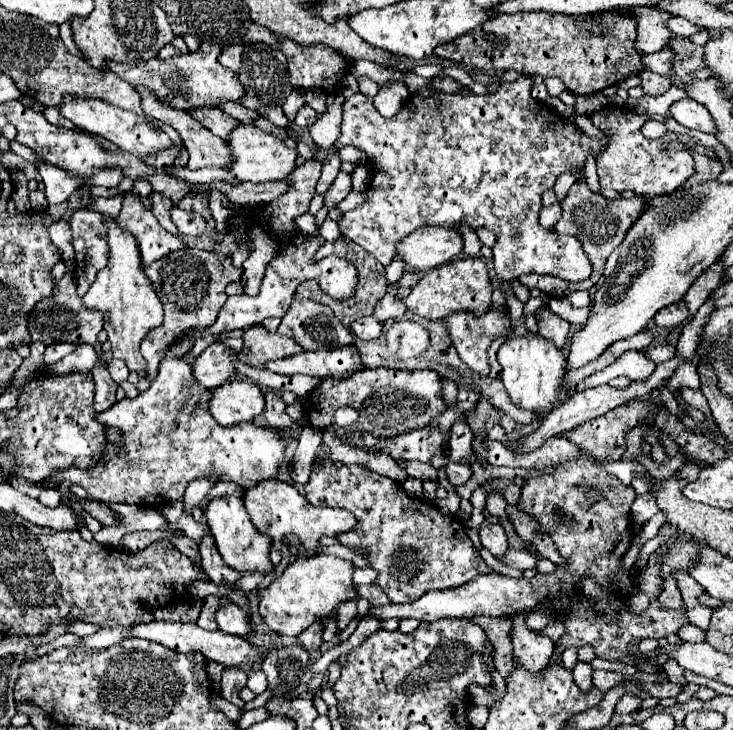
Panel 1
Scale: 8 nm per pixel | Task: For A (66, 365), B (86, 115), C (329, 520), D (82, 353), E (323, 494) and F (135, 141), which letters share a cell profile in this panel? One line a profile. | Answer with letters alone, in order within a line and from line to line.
A D
B F
C
E

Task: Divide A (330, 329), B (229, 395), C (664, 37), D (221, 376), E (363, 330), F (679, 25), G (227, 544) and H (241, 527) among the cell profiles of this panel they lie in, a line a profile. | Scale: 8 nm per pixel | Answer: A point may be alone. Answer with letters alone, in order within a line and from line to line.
A
B
C
D
E
F
G H

